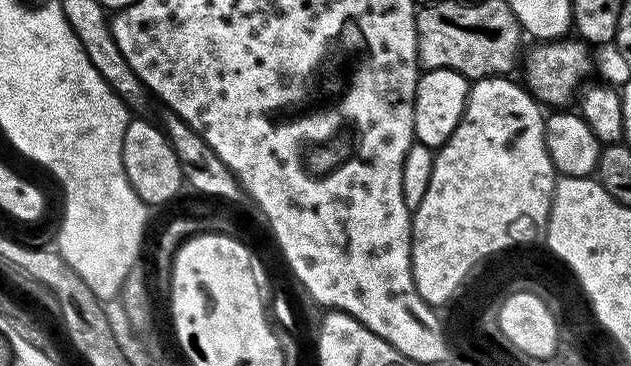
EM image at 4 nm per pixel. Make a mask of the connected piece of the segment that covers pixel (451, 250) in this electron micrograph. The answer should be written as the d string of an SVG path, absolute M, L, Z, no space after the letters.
M487 76L470 87L465 113L447 143L436 149L427 194L423 194L423 202L412 213L413 281L421 298L431 306L445 306L445 297L482 253L507 244L513 234L519 238L525 230L529 230L529 237L536 237L544 224L546 209L553 206L553 190L559 176L547 154L542 105L528 88L509 79L513 78Z

